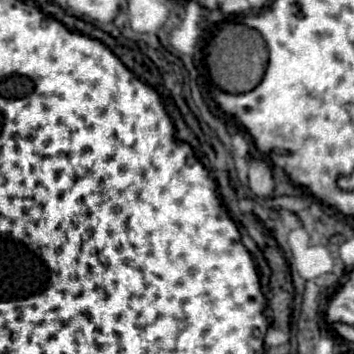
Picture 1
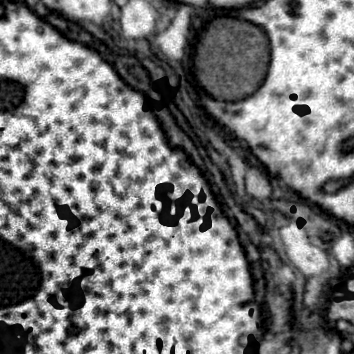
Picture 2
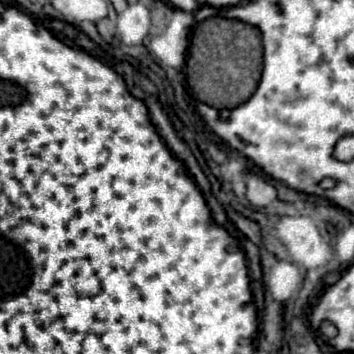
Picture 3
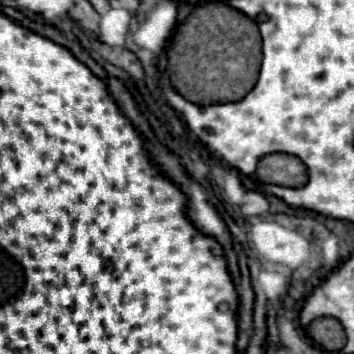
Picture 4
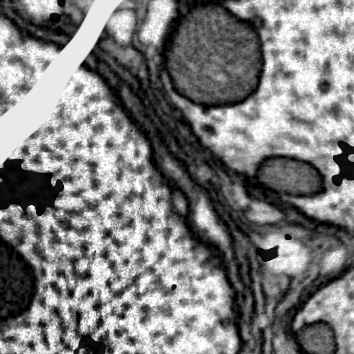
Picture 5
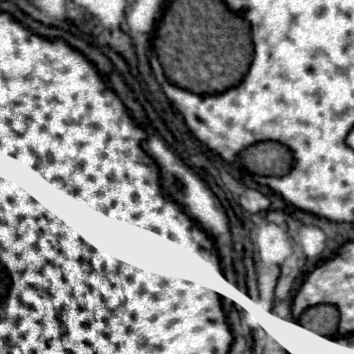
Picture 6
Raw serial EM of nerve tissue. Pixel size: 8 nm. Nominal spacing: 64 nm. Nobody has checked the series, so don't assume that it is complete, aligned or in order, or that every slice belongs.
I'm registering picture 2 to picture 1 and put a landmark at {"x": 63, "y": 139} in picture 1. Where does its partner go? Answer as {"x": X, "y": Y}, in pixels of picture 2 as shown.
{"x": 54, "y": 147}

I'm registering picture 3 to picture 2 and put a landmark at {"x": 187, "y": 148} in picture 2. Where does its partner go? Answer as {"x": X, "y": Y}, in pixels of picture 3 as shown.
{"x": 189, "y": 153}

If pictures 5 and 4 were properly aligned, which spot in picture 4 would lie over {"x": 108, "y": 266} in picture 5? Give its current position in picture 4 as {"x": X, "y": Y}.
{"x": 95, "y": 257}

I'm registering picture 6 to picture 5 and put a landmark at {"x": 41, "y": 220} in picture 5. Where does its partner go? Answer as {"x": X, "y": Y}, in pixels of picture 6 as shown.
{"x": 26, "y": 226}

